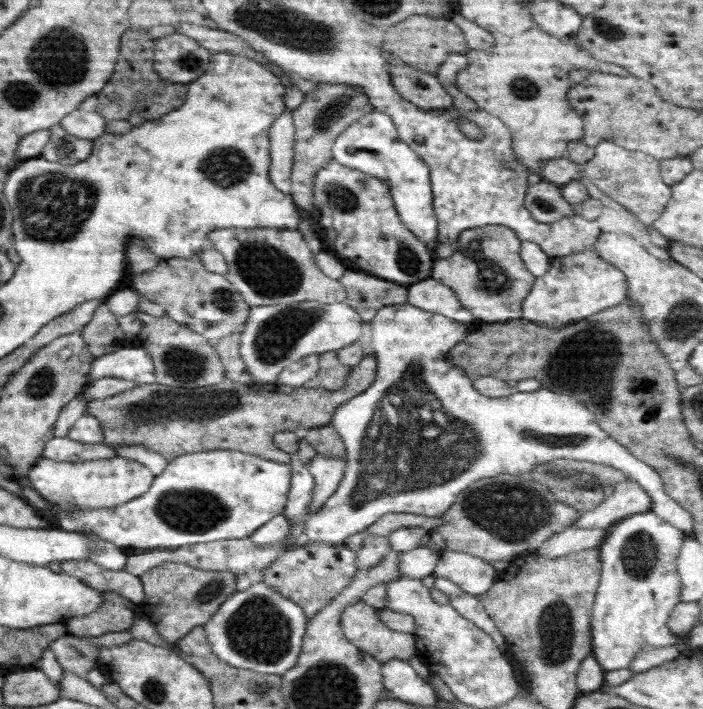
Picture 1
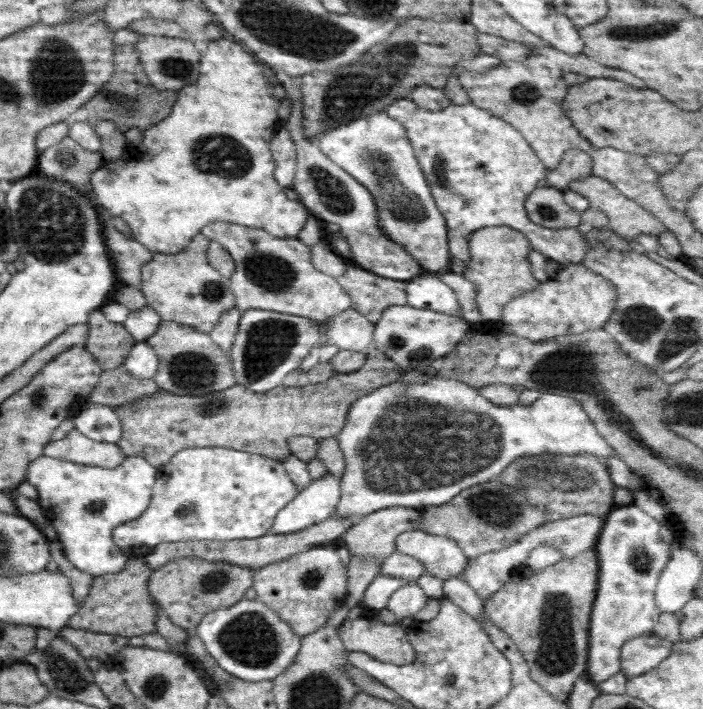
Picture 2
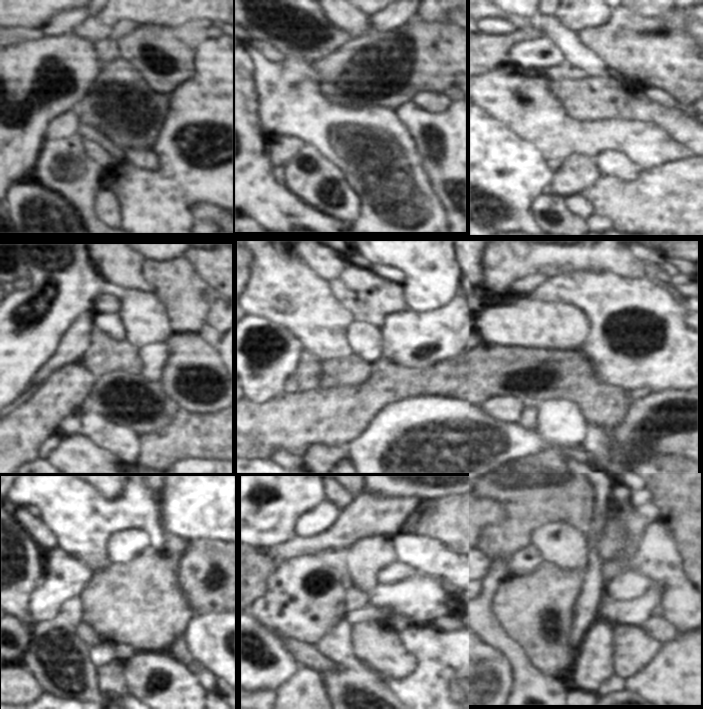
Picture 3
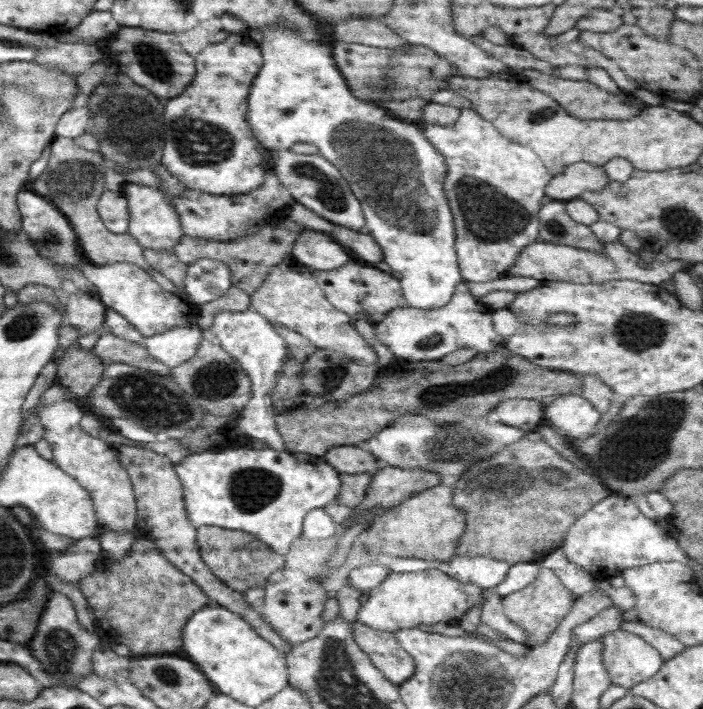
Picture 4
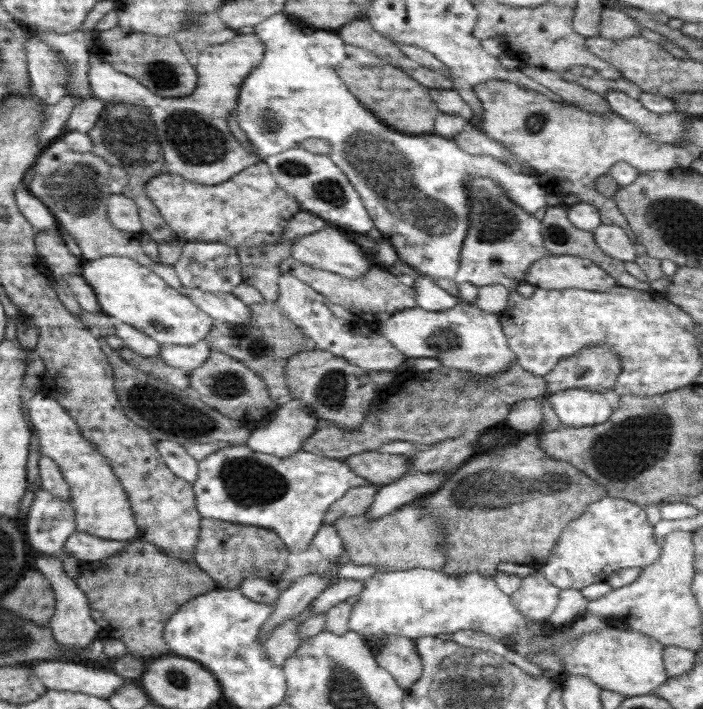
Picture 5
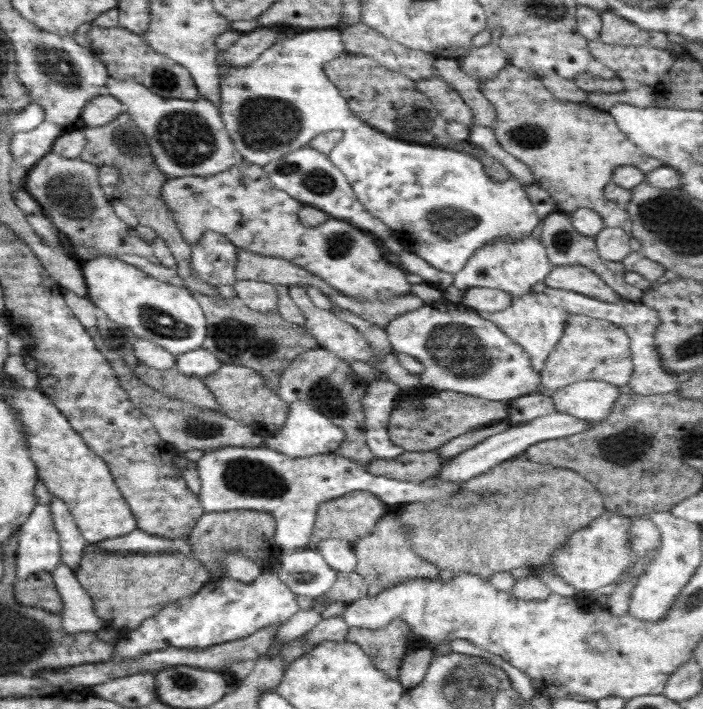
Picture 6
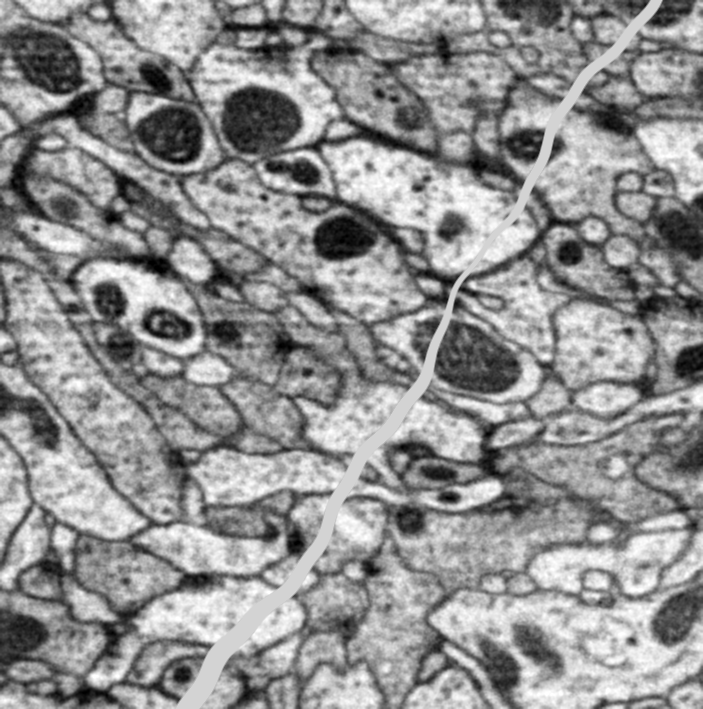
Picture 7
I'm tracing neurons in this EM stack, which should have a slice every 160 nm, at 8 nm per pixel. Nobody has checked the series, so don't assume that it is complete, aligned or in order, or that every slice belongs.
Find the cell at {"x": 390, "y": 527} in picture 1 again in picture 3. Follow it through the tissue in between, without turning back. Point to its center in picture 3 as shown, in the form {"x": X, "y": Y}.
{"x": 367, "y": 557}

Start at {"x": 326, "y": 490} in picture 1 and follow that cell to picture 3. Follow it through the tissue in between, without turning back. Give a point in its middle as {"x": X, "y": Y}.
{"x": 318, "y": 520}

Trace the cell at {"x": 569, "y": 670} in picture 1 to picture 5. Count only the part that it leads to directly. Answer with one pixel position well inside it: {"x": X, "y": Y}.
{"x": 538, "y": 597}

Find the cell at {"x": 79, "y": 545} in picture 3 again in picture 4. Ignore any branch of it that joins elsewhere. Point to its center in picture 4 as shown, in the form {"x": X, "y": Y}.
{"x": 63, "y": 507}

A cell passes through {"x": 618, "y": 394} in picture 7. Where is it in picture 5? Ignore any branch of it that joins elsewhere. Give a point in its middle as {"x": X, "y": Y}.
{"x": 578, "y": 408}

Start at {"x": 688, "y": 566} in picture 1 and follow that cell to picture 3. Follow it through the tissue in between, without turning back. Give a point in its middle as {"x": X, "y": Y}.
{"x": 634, "y": 613}

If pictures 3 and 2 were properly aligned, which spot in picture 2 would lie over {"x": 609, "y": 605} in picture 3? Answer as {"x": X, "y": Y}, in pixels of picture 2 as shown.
{"x": 611, "y": 610}

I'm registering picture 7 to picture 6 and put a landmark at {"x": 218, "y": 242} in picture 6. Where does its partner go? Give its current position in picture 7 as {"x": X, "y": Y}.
{"x": 212, "y": 238}

